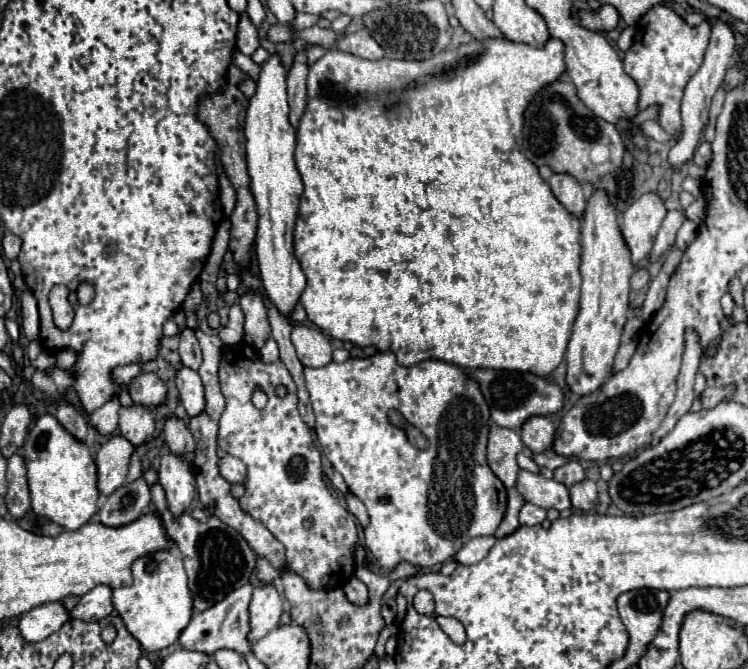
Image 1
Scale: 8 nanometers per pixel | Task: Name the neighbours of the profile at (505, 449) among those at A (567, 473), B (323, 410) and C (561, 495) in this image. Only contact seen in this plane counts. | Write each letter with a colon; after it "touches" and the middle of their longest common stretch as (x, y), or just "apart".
A: apart
B: touches (488, 462)
C: touches (517, 477)

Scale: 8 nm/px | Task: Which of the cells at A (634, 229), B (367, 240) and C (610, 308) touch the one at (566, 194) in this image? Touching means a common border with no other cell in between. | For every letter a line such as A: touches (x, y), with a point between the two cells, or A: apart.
A: apart
B: touches (561, 203)
C: touches (584, 208)

